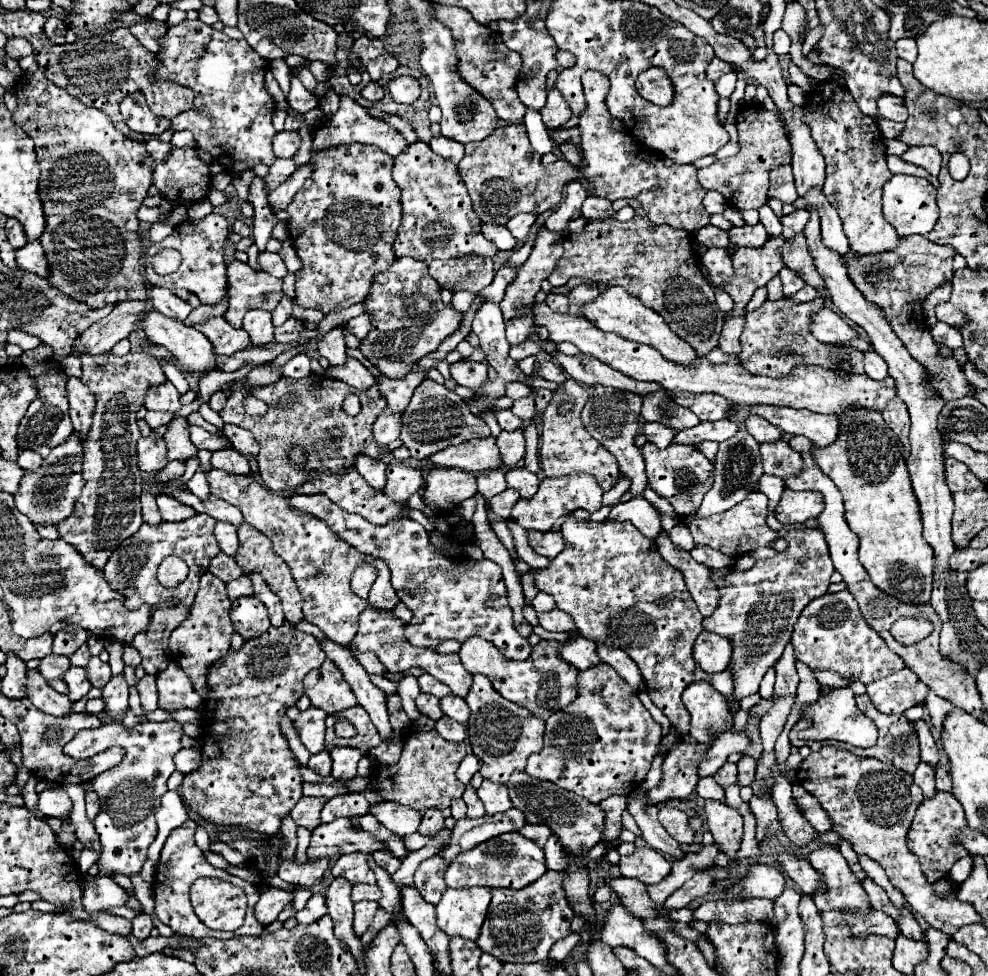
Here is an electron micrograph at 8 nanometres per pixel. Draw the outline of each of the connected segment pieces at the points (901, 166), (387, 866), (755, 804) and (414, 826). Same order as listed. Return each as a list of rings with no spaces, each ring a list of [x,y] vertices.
[[[888,156],[888,168],[892,174],[912,174],[912,176],[922,176],[922,178],[928,178],[934,186],[938,186],[938,178],[930,176],[928,172],[924,172],[924,168],[918,168],[918,166],[912,166],[908,162],[904,162],[900,156]]]
[[[390,850],[374,852],[372,856],[374,856],[374,860],[376,860],[376,864],[378,864],[378,866],[382,866],[384,870],[388,870],[388,872],[392,872],[392,874],[394,874],[394,872],[400,868],[400,864],[402,864],[396,856],[392,856],[392,854],[390,854]]]
[[[764,790],[764,794],[754,794],[752,800],[750,800],[750,810],[754,812],[756,816],[756,840],[762,842],[764,840],[764,834],[766,834],[766,828],[776,820],[778,812],[776,812],[776,806],[772,804],[772,798],[768,794],[768,790]]]
[[[388,800],[370,804],[368,812],[372,816],[376,816],[376,820],[380,824],[384,824],[388,830],[392,830],[394,834],[400,834],[400,836],[414,834],[418,830],[420,820],[422,820],[420,812],[416,812],[408,806],[396,804],[396,802],[388,802]]]

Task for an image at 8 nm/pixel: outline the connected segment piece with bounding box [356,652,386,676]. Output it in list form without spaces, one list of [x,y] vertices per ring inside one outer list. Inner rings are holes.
[[[364,652],[364,654],[356,654],[356,658],[360,660],[360,664],[364,664],[364,668],[366,668],[368,674],[380,674],[380,676],[386,676],[384,666],[380,664],[380,660],[378,660],[376,654]]]

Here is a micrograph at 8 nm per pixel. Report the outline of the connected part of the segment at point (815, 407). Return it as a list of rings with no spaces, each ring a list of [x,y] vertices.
[[[534,306],[534,322],[536,326],[546,326],[550,332],[552,342],[572,342],[578,346],[580,352],[596,356],[600,362],[608,364],[610,368],[632,376],[634,380],[648,380],[658,382],[668,390],[684,390],[692,394],[704,394],[712,392],[718,396],[724,396],[730,404],[736,406],[754,406],[754,404],[774,404],[774,406],[790,406],[790,408],[806,408],[820,414],[840,414],[852,408],[868,408],[868,410],[880,410],[886,408],[888,400],[896,396],[896,384],[892,378],[886,380],[870,380],[868,376],[858,374],[842,374],[834,370],[826,370],[820,366],[798,366],[788,376],[782,378],[766,378],[766,376],[754,376],[748,370],[744,370],[740,364],[726,366],[726,364],[712,364],[706,358],[698,360],[692,368],[672,364],[660,356],[658,350],[636,344],[632,340],[624,340],[618,334],[606,334],[600,332],[596,326],[592,326],[586,318],[576,318],[568,314],[556,314],[548,306]]]

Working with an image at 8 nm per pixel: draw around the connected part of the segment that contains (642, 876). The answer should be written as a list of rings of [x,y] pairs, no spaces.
[[[648,846],[636,848],[630,856],[622,856],[618,866],[624,878],[636,878],[644,884],[656,884],[670,874],[670,862],[664,858],[664,854]]]

